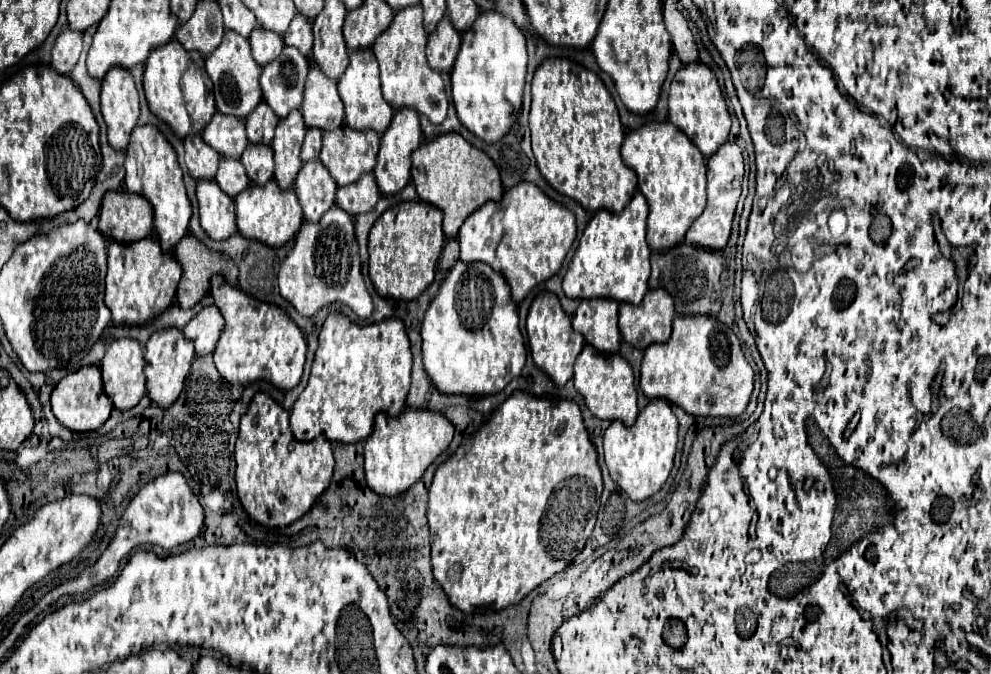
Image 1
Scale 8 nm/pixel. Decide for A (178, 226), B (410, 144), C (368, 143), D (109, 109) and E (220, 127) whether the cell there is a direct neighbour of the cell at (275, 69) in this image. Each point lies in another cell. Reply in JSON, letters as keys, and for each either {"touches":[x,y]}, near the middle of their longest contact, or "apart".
{"A":"apart","B":"apart","C":"apart","D":"apart","E":"apart"}

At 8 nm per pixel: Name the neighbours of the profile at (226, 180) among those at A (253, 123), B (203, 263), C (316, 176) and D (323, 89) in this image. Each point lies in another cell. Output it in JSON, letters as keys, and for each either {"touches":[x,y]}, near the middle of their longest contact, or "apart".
{"A":"apart","B":"apart","C":"apart","D":"apart"}

